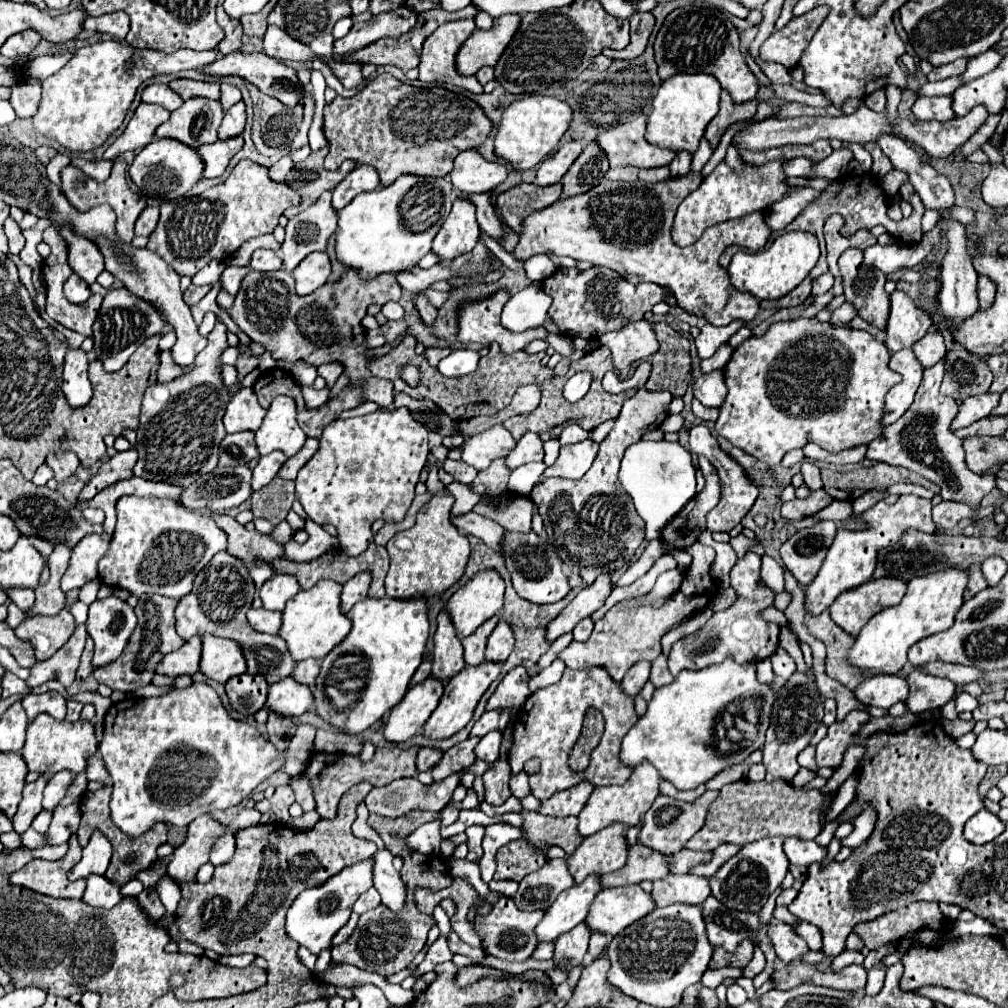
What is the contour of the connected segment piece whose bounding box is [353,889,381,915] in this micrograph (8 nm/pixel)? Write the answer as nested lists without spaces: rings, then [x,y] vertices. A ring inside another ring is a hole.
[[[369,889],[369,891],[365,891],[359,899],[357,899],[357,903],[353,905],[353,911],[355,913],[367,913],[367,911],[371,911],[371,909],[375,909],[379,903],[381,903],[381,897],[379,897],[379,893],[375,893],[373,895],[373,891],[375,889]]]

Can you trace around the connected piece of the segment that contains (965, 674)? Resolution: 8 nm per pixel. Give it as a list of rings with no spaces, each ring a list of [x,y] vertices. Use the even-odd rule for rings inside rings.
[[[933,661],[921,667],[915,667],[919,671],[925,671],[929,675],[937,675],[937,677],[947,677],[951,679],[955,685],[963,685],[963,683],[971,683],[971,681],[979,681],[983,679],[983,671],[973,669],[973,667],[963,667],[963,665],[953,665],[953,663],[943,663],[943,661]]]

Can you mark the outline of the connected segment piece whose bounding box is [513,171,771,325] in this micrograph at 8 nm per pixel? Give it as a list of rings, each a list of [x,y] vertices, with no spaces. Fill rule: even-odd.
[[[689,171],[683,177],[669,177],[659,183],[645,183],[641,179],[633,183],[625,183],[625,181],[599,183],[595,185],[595,189],[589,189],[579,197],[559,199],[555,205],[549,205],[547,209],[529,213],[523,219],[519,245],[515,247],[513,255],[517,259],[527,259],[531,255],[545,253],[545,251],[553,251],[555,255],[569,255],[573,259],[589,261],[593,265],[605,265],[617,271],[623,279],[631,283],[651,281],[651,283],[669,287],[671,293],[677,297],[679,307],[699,317],[705,317],[713,325],[729,325],[733,319],[751,321],[759,311],[759,301],[751,297],[751,293],[739,293],[739,289],[731,285],[727,269],[719,265],[719,257],[729,245],[763,247],[771,235],[771,229],[765,225],[763,213],[749,213],[747,217],[739,217],[735,221],[723,221],[719,225],[713,225],[711,229],[705,229],[701,239],[689,247],[677,247],[671,241],[675,211],[679,203],[699,187],[699,183],[701,183],[701,173],[693,173],[693,171]]]

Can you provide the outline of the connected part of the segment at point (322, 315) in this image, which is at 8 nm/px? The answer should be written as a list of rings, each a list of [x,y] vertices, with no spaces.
[[[283,269],[271,271],[271,273],[249,271],[241,283],[241,289],[235,297],[233,307],[229,309],[229,315],[241,327],[241,331],[251,337],[251,341],[269,349],[275,359],[285,359],[291,363],[303,359],[315,367],[321,363],[327,363],[327,361],[345,363],[345,373],[349,375],[351,383],[365,381],[365,399],[375,401],[381,407],[389,407],[393,403],[393,385],[391,385],[391,381],[373,377],[371,371],[367,369],[367,355],[363,349],[365,329],[361,327],[361,319],[365,317],[367,307],[371,303],[385,305],[387,301],[397,301],[399,297],[401,297],[401,287],[393,273],[381,273],[379,277],[373,277],[371,281],[363,281],[363,277],[359,277],[359,273],[355,273],[355,269],[347,269],[339,281],[327,281],[323,287],[319,287],[311,295],[299,297],[295,293],[295,281],[293,281],[291,273],[287,273]]]

